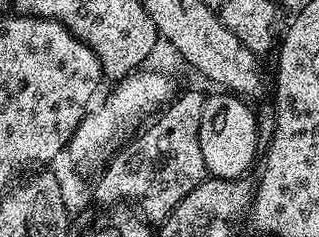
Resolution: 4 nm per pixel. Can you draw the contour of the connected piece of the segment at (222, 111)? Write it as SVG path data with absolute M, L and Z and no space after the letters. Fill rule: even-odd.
M215 91L203 102L199 133L200 151L212 178L232 181L242 178L251 164L256 164L258 147L258 123L256 110L249 107L244 98L230 91Z

